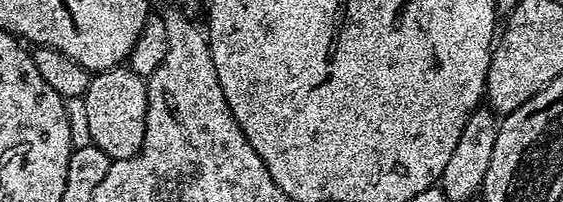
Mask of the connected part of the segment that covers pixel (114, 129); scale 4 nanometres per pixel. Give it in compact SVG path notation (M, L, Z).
M127 65L115 66L113 70L93 73L83 96L86 104L86 121L90 123L92 145L97 146L113 160L129 158L140 153L146 132L148 111L148 83L129 70Z

